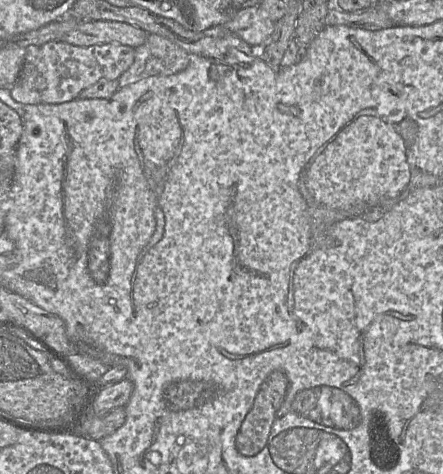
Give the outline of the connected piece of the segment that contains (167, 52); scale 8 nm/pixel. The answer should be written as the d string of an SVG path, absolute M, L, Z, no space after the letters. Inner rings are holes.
M148 34L145 42L134 48L132 65L118 78L119 88L150 76L168 76L184 70L189 55L169 39Z

